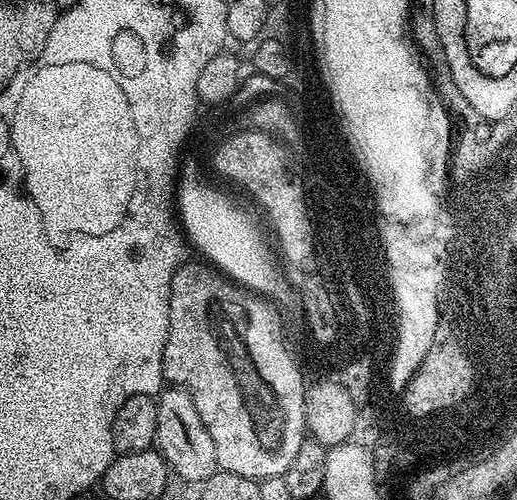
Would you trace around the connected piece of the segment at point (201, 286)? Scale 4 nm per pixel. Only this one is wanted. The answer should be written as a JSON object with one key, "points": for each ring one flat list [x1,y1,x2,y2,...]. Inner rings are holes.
{"points":[[202,260,190,261,180,265,171,280,169,323,163,352,164,378,172,386,186,390,192,397,201,423,212,436,218,468,222,472,256,479,282,477,289,471,289,463,293,463,298,448,308,436,305,419,307,395,299,397,299,379,305,373,295,370,283,346,279,344,279,324,271,317,271,309,266,309,267,302,259,307,258,302,250,299,247,289,236,284,226,273,220,272,215,265],[215,297,233,297,233,301,237,301,237,311,247,311,247,315,251,317,251,339,255,341,247,343,243,329,207,329,207,325,203,323,205,305],[265,329,277,329,277,335,265,335],[253,345,257,345,259,349,253,351]]}

